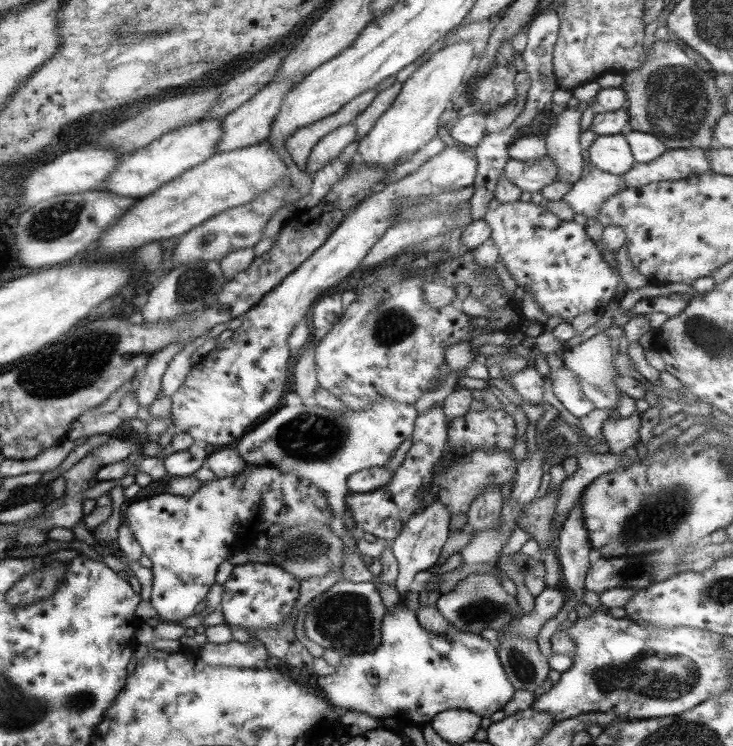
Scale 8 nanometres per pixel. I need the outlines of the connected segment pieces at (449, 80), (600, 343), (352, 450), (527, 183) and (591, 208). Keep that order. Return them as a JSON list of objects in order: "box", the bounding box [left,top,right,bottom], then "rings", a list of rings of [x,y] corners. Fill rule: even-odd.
[{"box":[357,41,475,166],"rings":[[[459,41],[443,46],[422,62],[402,83],[397,96],[393,99],[389,108],[385,109],[385,112],[382,112],[382,115],[375,121],[367,136],[363,136],[360,140],[357,147],[359,162],[363,161],[371,166],[395,164],[397,159],[405,158],[417,152],[418,148],[431,141],[436,136],[439,115],[445,108],[451,106],[452,103],[449,100],[451,94],[457,90],[457,86],[461,82],[465,82],[469,78],[475,67],[475,62],[475,50],[471,41]]]},{"box":[562,333,620,410],"rings":[[[597,333],[578,345],[565,349],[562,361],[563,367],[573,372],[573,376],[577,376],[580,391],[587,400],[593,403],[594,408],[601,410],[616,408],[620,390],[612,383],[617,373],[613,369],[612,348],[608,336]]]},{"box":[232,399,416,608],"rings":[[[389,399],[376,400],[366,404],[364,409],[353,410],[345,407],[342,411],[327,410],[310,401],[298,405],[281,403],[251,434],[247,432],[232,445],[246,464],[272,466],[279,472],[290,472],[298,479],[308,480],[324,494],[331,510],[329,529],[344,544],[343,566],[340,571],[342,578],[353,583],[375,583],[385,608],[395,606],[402,598],[393,583],[387,584],[374,579],[367,565],[358,557],[359,551],[354,539],[344,528],[341,518],[344,515],[345,479],[349,474],[384,466],[397,446],[411,436],[416,416],[414,405]]]},{"box":[500,154,557,192],"rings":[[[547,154],[532,163],[510,158],[503,167],[500,177],[507,178],[523,192],[540,192],[540,189],[556,180],[557,169]]]},{"box":[562,162,623,242],"rings":[[[587,162],[585,172],[572,184],[571,190],[562,196],[564,203],[567,203],[574,213],[585,216],[587,221],[583,228],[591,242],[601,240],[604,230],[603,225],[595,221],[596,210],[605,199],[623,188],[620,175],[603,172]]]}]

